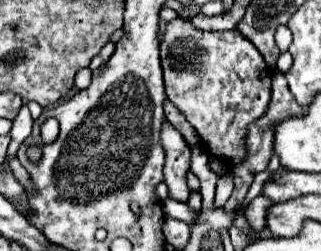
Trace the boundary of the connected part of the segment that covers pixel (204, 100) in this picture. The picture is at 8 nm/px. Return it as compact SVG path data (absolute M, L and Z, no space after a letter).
M175 17L169 21L161 41L161 67L167 97L195 127L203 145L209 147L217 157L233 159L233 163L239 163L245 157L247 125L265 113L271 99L271 73L253 43L241 37L237 31L199 31L187 19Z

